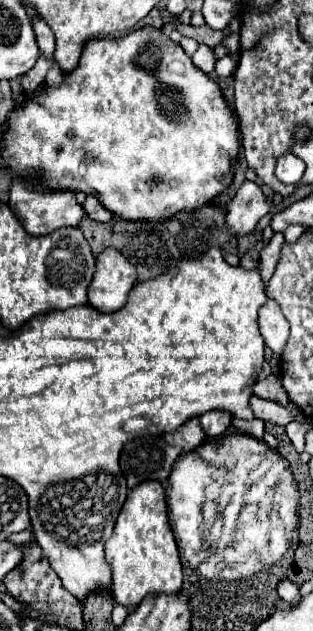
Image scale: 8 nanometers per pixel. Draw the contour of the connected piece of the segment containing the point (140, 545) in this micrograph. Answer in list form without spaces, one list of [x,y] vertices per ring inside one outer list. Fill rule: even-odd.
[[[159,481],[139,483],[129,491],[115,529],[105,541],[105,557],[113,575],[113,597],[123,607],[139,605],[149,593],[175,595],[181,591],[181,559],[167,521],[165,489]]]

